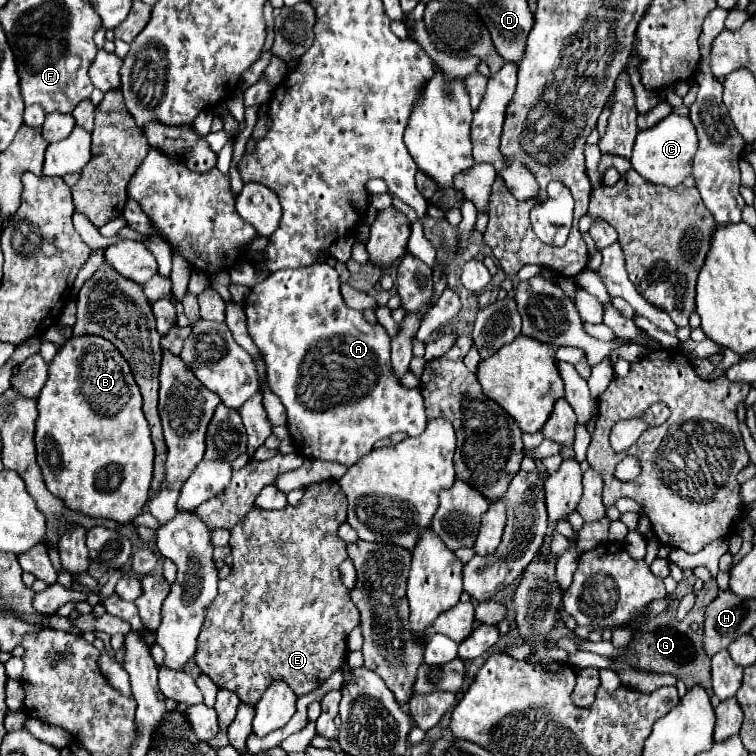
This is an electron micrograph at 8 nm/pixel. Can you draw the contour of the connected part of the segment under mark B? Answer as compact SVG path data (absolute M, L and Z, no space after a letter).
M80 335L70 337L50 363L46 385L38 397L36 419L36 453L46 487L60 497L68 509L94 519L112 519L130 523L142 513L154 469L154 445L150 427L142 413L142 393L134 381L132 369L122 353L104 337Z

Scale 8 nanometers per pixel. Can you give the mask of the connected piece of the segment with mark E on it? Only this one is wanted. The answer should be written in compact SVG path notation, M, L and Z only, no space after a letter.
M322 481L308 485L296 507L288 505L280 511L254 507L232 529L232 575L220 581L218 597L208 607L208 619L198 635L196 663L218 687L234 691L242 703L258 703L276 679L288 681L296 695L310 693L344 663L348 633L360 623L360 613L338 571L340 563L348 559L346 541L338 537L338 527L346 521L346 507L346 495L338 483Z

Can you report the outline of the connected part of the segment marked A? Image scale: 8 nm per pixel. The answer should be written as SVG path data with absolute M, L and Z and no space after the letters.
M314 263L298 269L282 269L270 273L254 289L244 307L248 331L260 351L264 351L268 385L286 407L288 431L296 451L308 459L352 467L372 451L378 439L390 437L398 431L414 437L426 429L424 397L420 388L404 389L392 373L390 335L380 323L370 325L362 311L346 307L340 295L340 277L334 267L328 263Z

